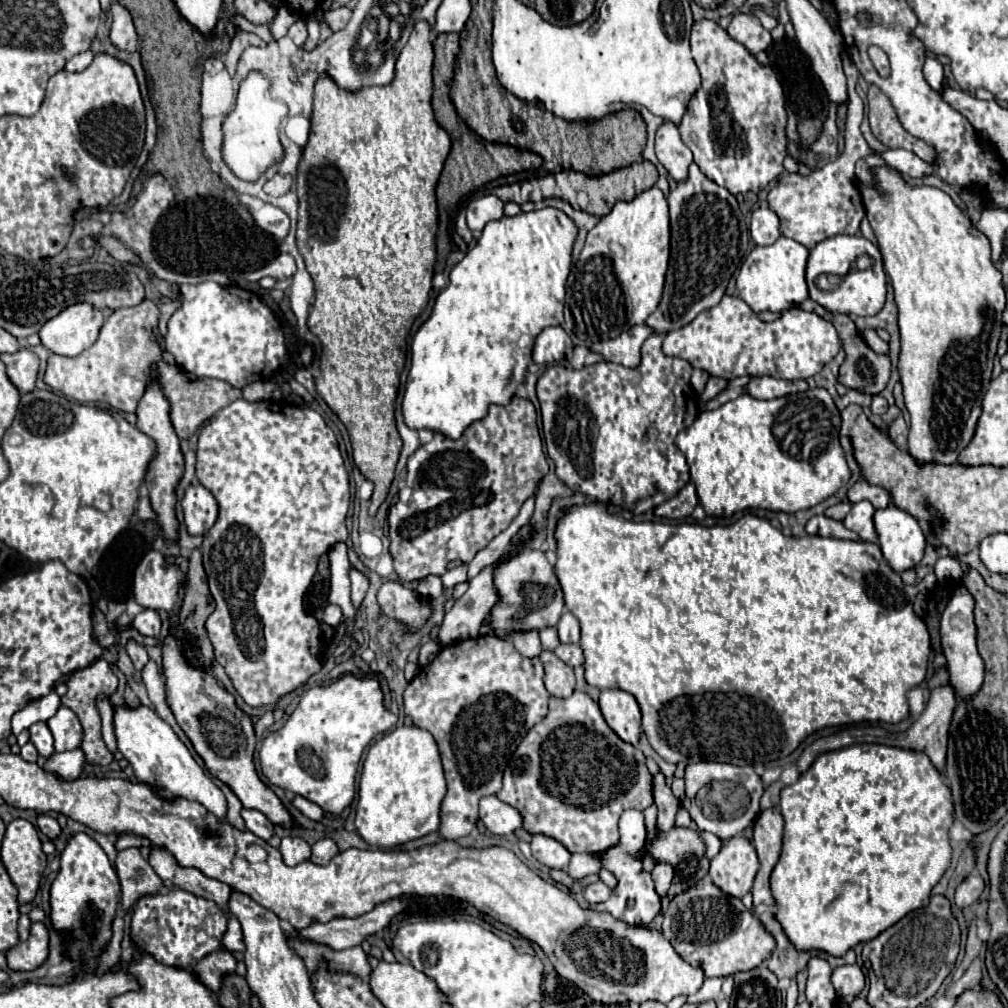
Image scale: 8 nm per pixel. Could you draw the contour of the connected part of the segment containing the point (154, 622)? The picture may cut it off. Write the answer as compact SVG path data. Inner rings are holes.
M143 609L131 623L141 635L147 635L147 637L157 637L159 635L159 629L161 629L161 619L157 615L157 611L153 609Z

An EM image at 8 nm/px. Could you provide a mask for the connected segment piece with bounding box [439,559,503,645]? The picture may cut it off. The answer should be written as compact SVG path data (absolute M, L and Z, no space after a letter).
M503 559L487 565L477 577L473 577L469 581L467 593L449 609L439 631L443 645L451 645L459 639L479 637L479 623L499 603L499 593L493 583L493 571L501 563Z

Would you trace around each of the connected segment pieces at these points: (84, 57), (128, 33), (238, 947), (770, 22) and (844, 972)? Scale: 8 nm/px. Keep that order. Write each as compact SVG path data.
M83 51L75 57L71 57L65 65L65 71L85 71L93 61L93 51Z
M113 1L111 19L113 19L113 27L111 27L109 37L111 37L113 45L117 45L123 51L135 51L139 47L139 39L135 33L135 25L133 25L133 17L131 17L129 9L123 7L121 3Z
M229 917L229 923L227 923L227 931L223 935L223 947L231 953L239 951L243 953L245 951L245 943L243 943L243 933L241 933L241 925L235 917Z
M753 5L753 7L751 7L751 11L753 11L753 15L761 21L761 25L763 25L765 29L769 29L769 31L771 31L771 29L777 25L777 19L775 19L775 17L771 17L771 15L767 15L759 5Z
M843 965L833 969L831 983L837 991L837 997L845 1003L851 1003L865 987L865 977L857 965Z

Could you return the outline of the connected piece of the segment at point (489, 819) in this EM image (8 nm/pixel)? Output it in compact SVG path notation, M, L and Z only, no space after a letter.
M495 795L481 799L479 819L493 835L513 835L523 825L521 813L515 807L499 801Z

